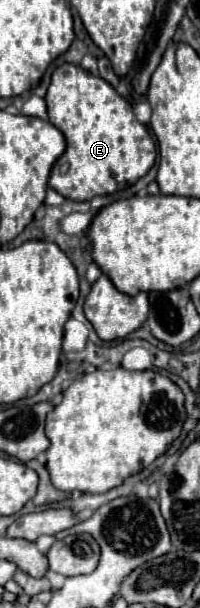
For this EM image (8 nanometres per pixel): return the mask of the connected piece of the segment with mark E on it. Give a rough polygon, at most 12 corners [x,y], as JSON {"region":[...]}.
{"region":[[64,63],[46,105],[66,137],[50,187],[92,201],[156,147],[102,77]]}

